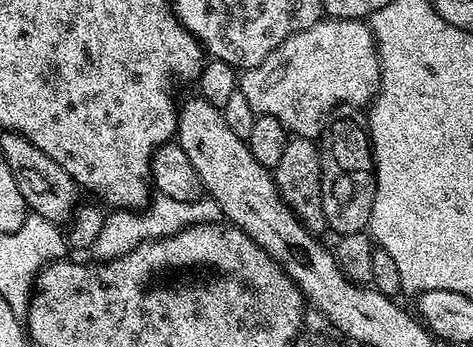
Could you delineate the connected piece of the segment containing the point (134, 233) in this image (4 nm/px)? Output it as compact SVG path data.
M157 195L143 210L112 210L103 217L101 230L98 236L94 238L90 252L96 256L95 259L100 262L107 262L134 250L140 244L148 240L160 240L163 236L172 236L175 232L181 232L189 224L211 224L221 219L222 213L216 207L216 201L211 198L201 198L194 202L178 202L174 198L166 198Z

